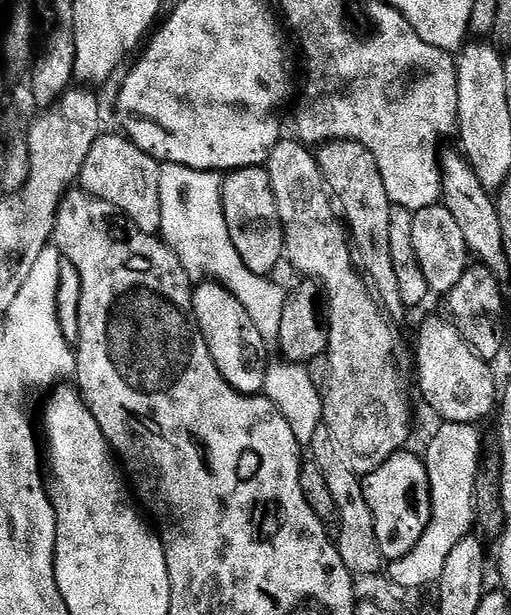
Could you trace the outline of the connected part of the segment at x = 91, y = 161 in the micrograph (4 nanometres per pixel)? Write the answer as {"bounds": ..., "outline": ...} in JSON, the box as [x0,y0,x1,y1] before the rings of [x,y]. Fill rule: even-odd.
{"bounds":[86,133,166,236],"outline":[[[103,133],[95,141],[86,163],[86,180],[92,185],[97,181],[118,183],[118,191],[123,197],[113,196],[112,205],[119,209],[136,229],[144,234],[157,236],[162,230],[163,217],[166,214],[162,208],[161,162],[142,152],[127,136],[118,135]]]}

